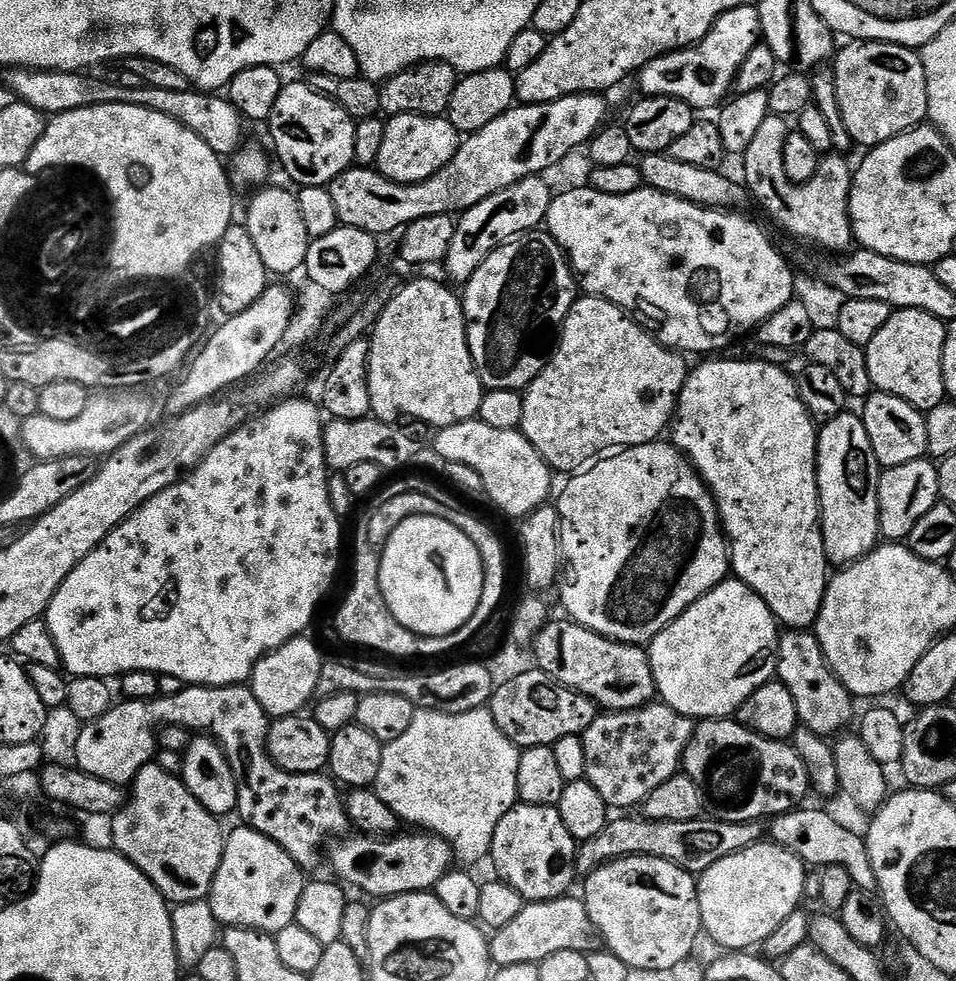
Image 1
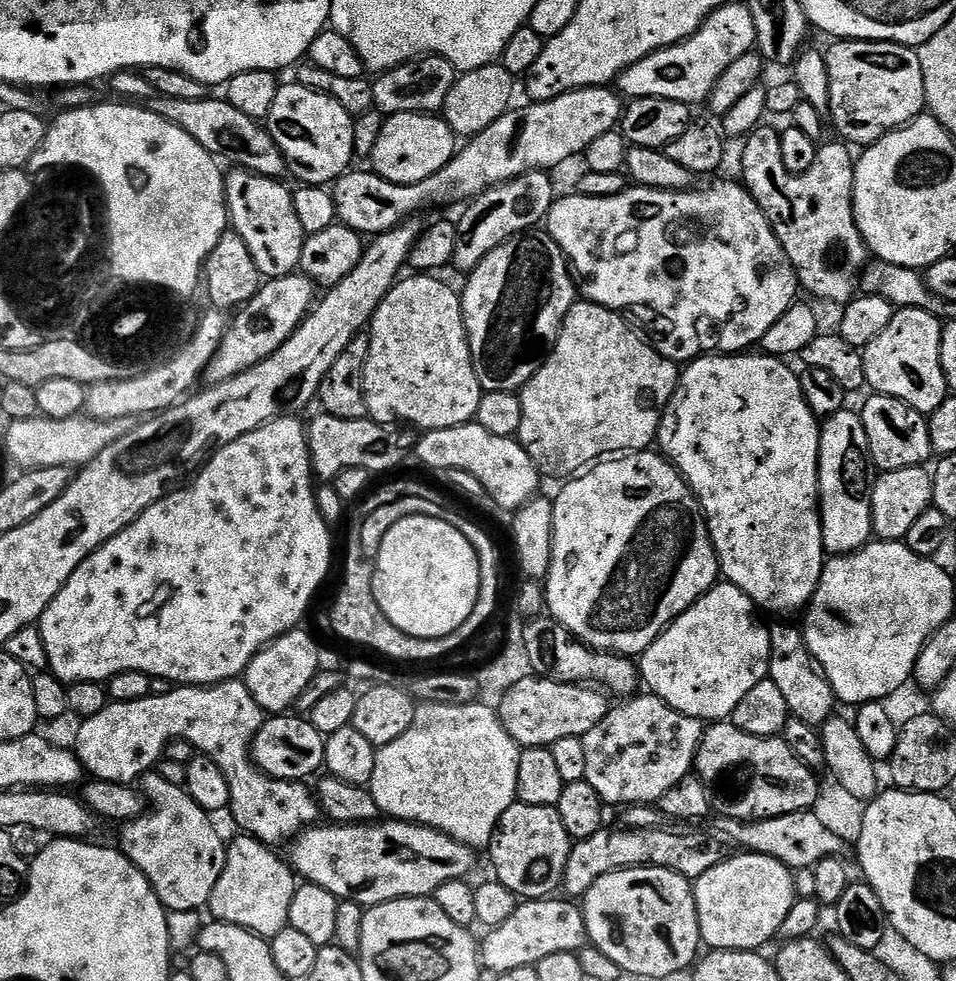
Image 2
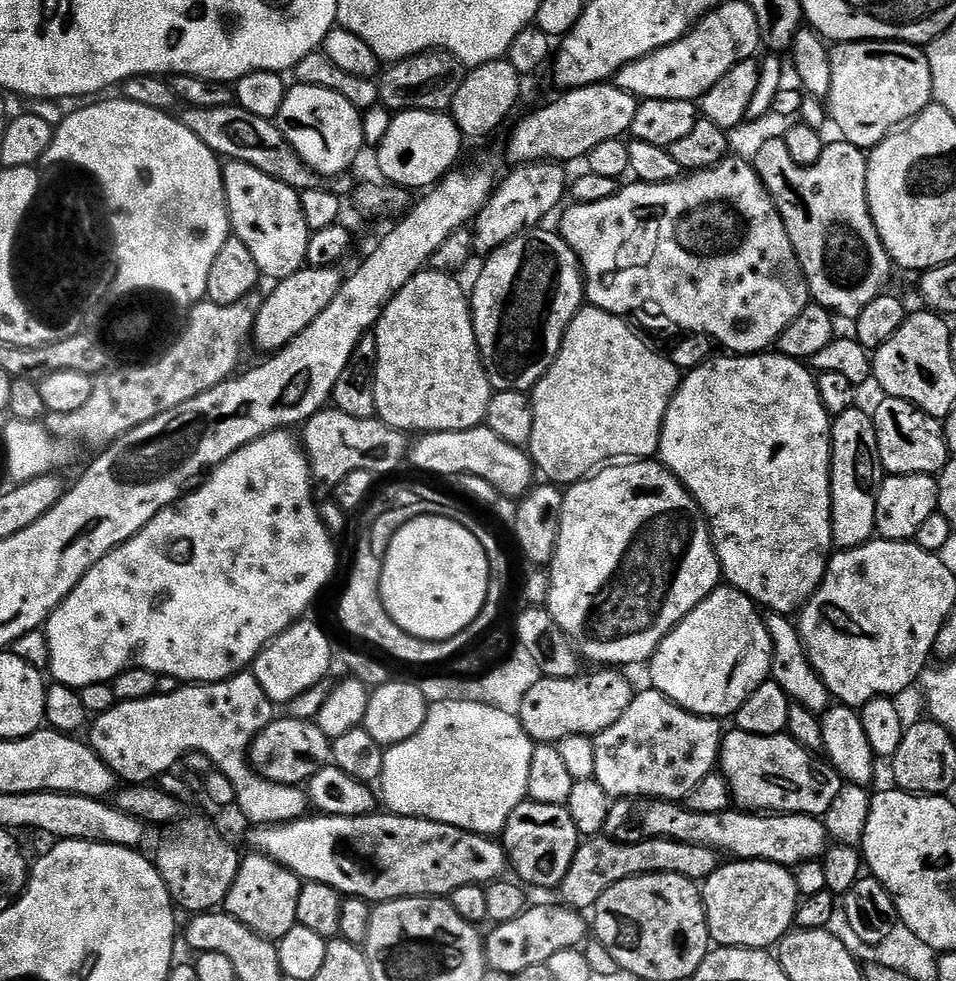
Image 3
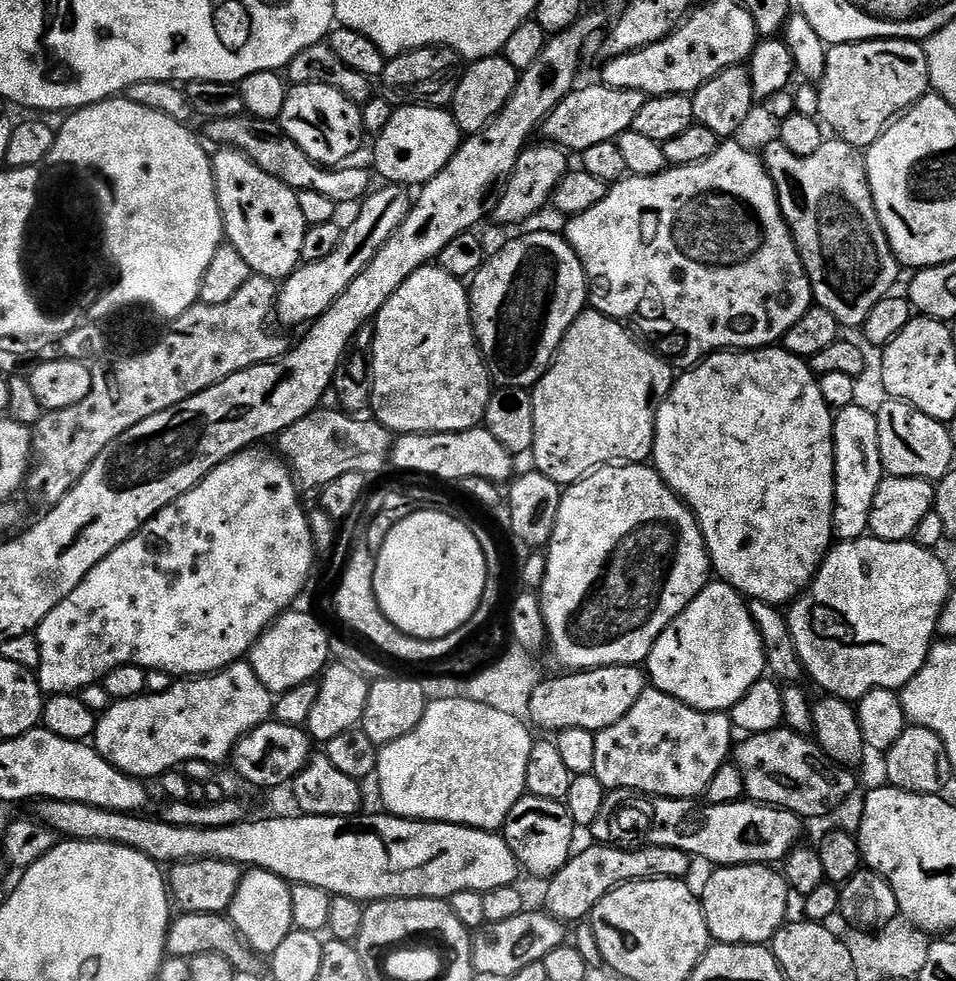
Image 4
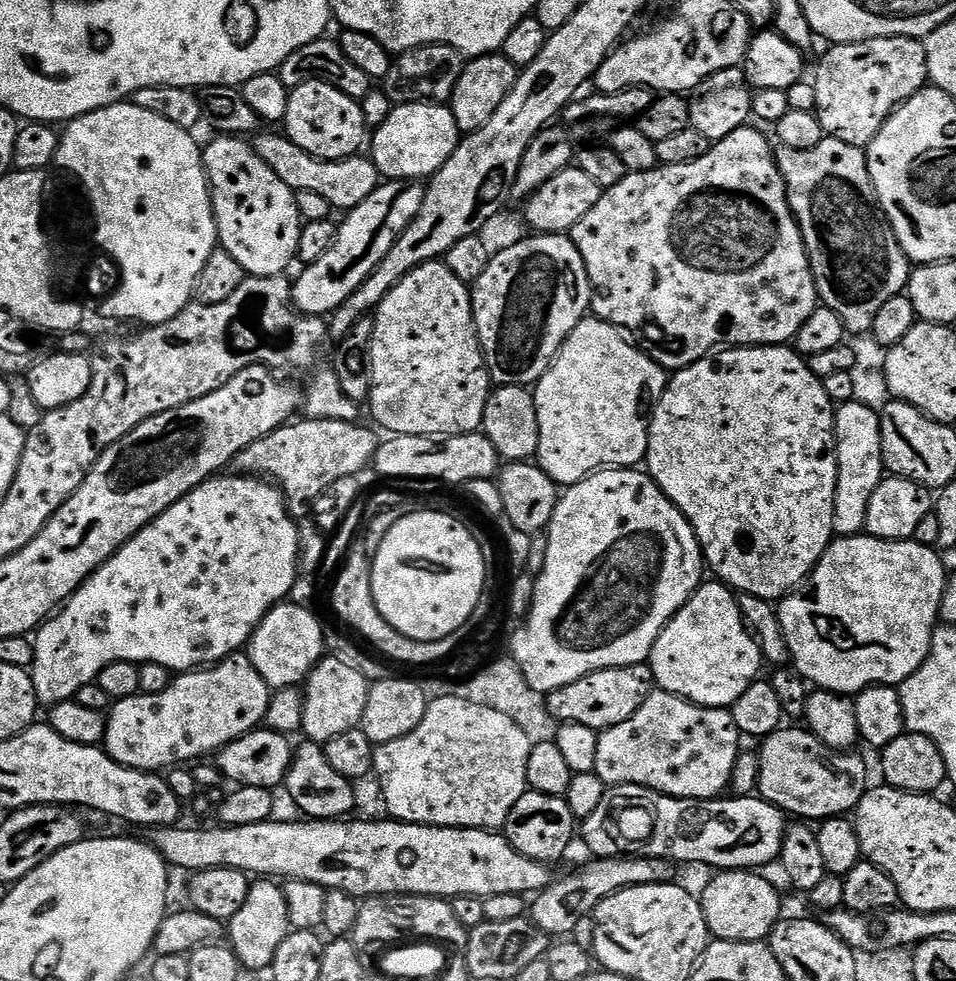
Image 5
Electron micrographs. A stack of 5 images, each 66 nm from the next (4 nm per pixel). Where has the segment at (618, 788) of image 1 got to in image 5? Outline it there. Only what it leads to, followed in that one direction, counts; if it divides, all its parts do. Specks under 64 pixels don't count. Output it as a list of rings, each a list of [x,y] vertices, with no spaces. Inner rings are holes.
[[[659,690],[652,691],[640,709],[630,718],[626,718],[626,722],[622,722],[613,728],[605,728],[603,732],[599,733],[599,738],[598,762],[596,763],[595,773],[598,778],[602,778],[602,782],[605,786],[633,784],[634,786],[642,786],[643,788],[649,788],[655,792],[661,792],[667,796],[676,796],[679,800],[714,800],[723,797],[725,793],[729,791],[732,783],[732,772],[736,769],[736,763],[742,755],[742,749],[740,749],[742,733],[738,730],[738,726],[734,722],[734,718],[729,709],[707,708],[701,704],[683,700],[681,696],[675,696],[669,692],[661,692]]]

